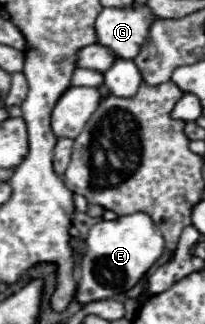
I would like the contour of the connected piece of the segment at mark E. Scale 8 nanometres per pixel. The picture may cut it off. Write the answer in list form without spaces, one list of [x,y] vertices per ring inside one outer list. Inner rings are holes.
[[[106,210],[103,220],[105,221],[99,221],[97,225],[91,227],[85,241],[87,251],[81,259],[81,279],[75,295],[75,301],[81,305],[99,299],[117,297],[133,289],[151,269],[151,265],[161,257],[165,247],[159,229],[155,227],[155,223],[147,213],[118,217],[112,211]]]

